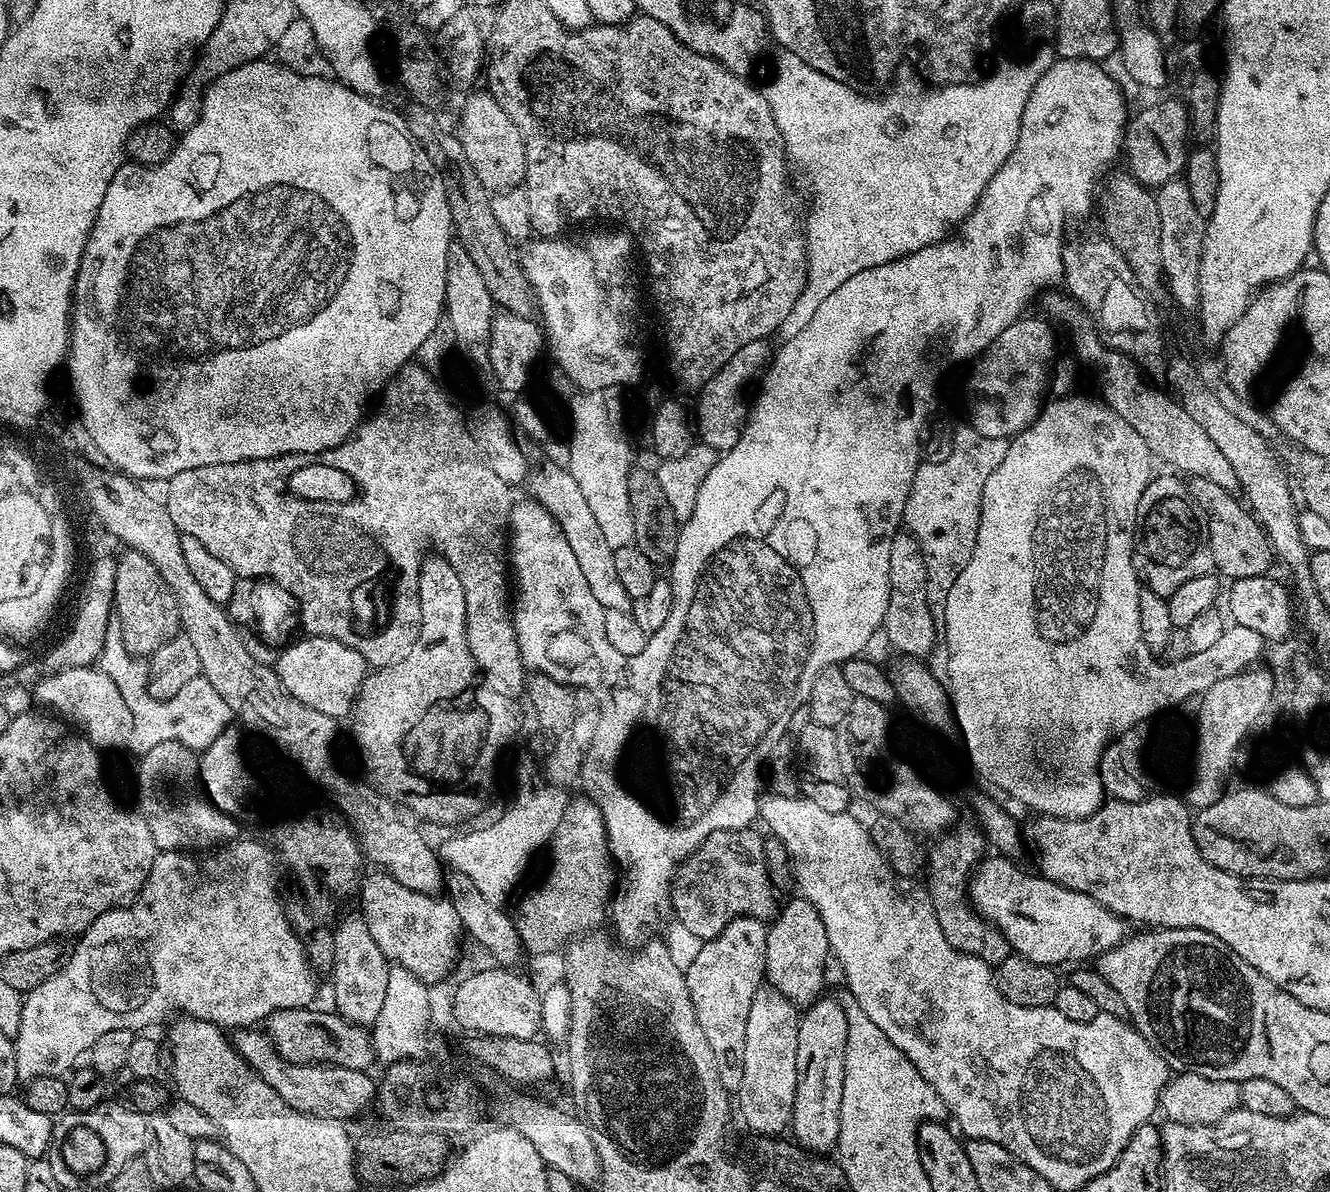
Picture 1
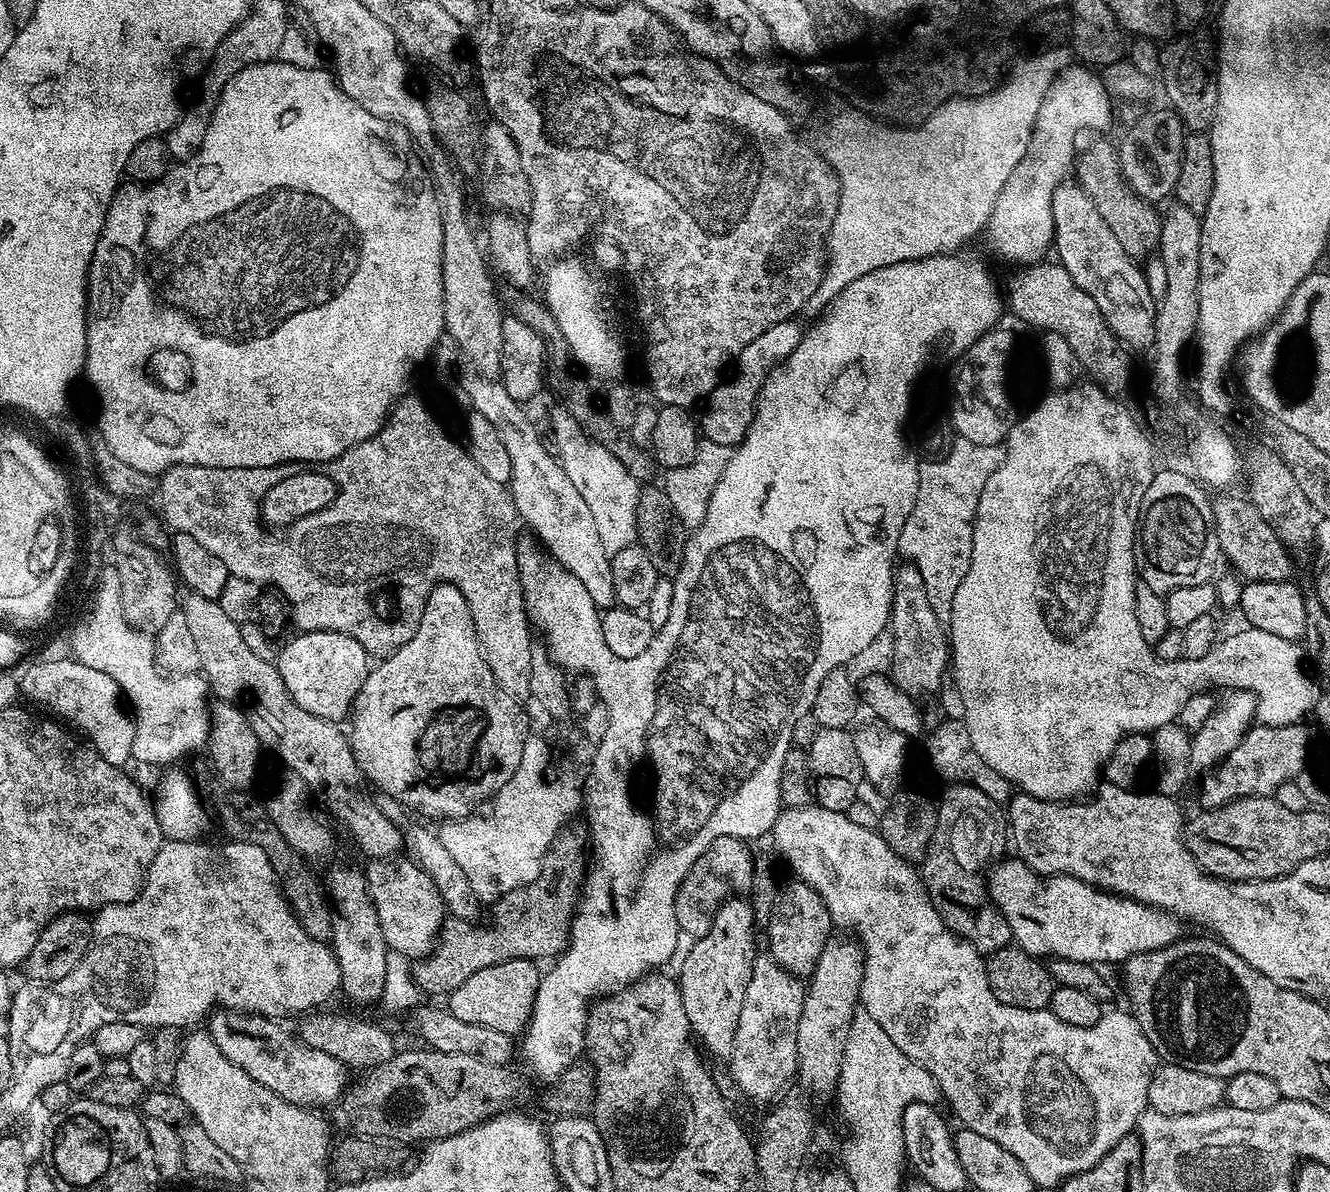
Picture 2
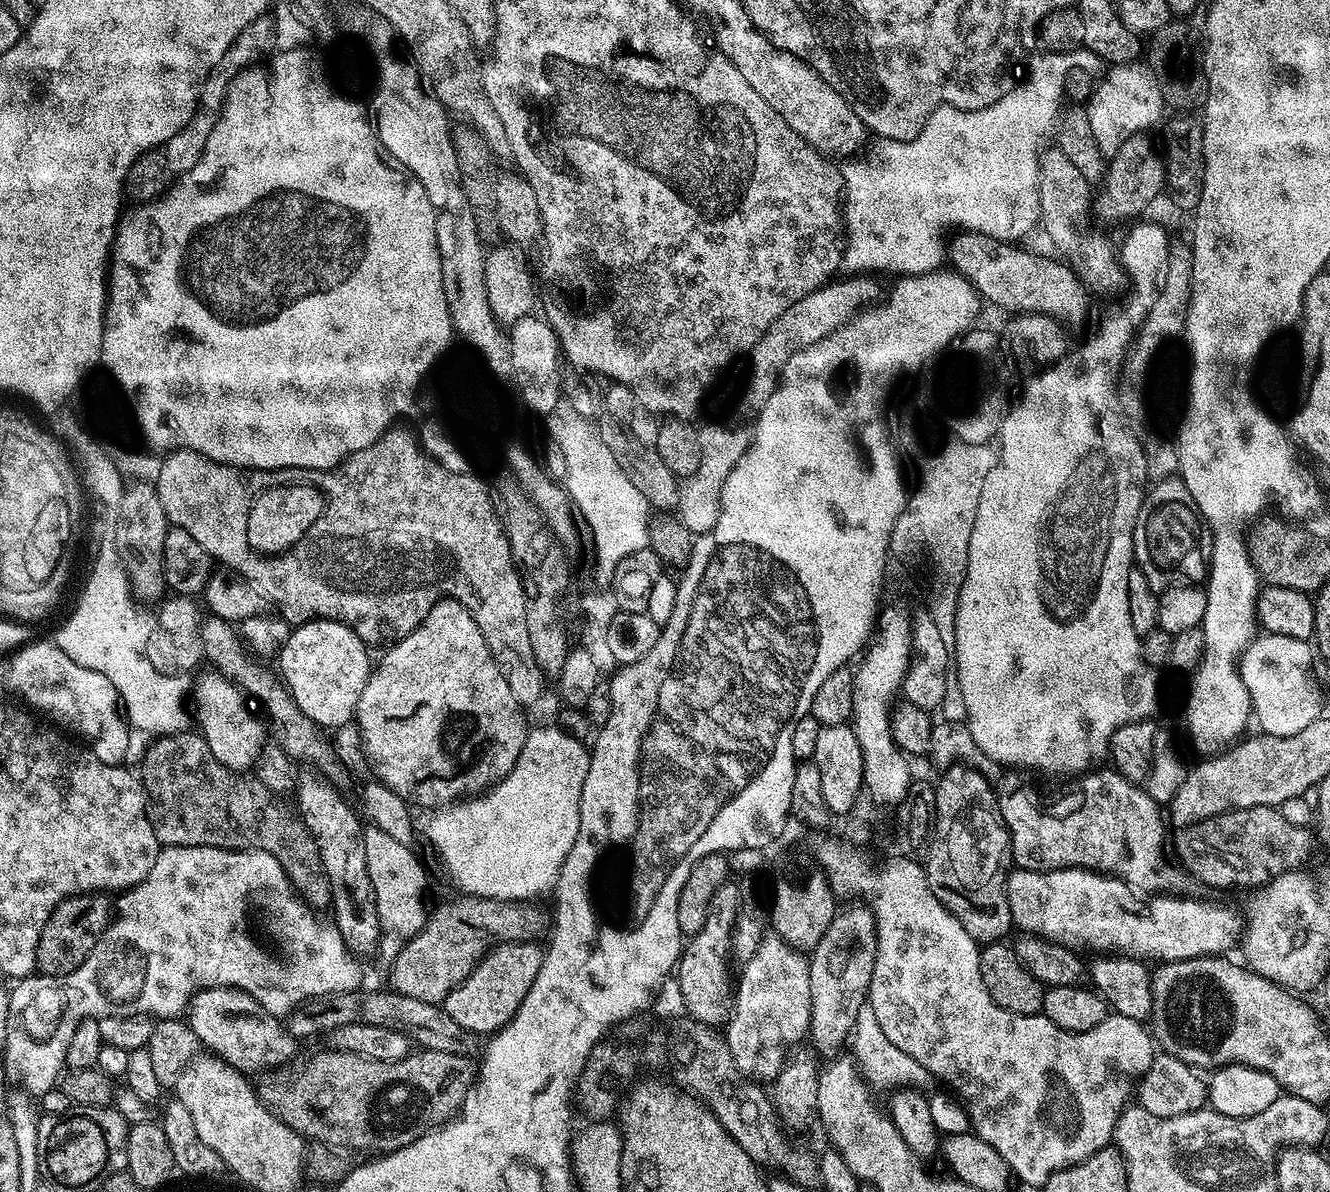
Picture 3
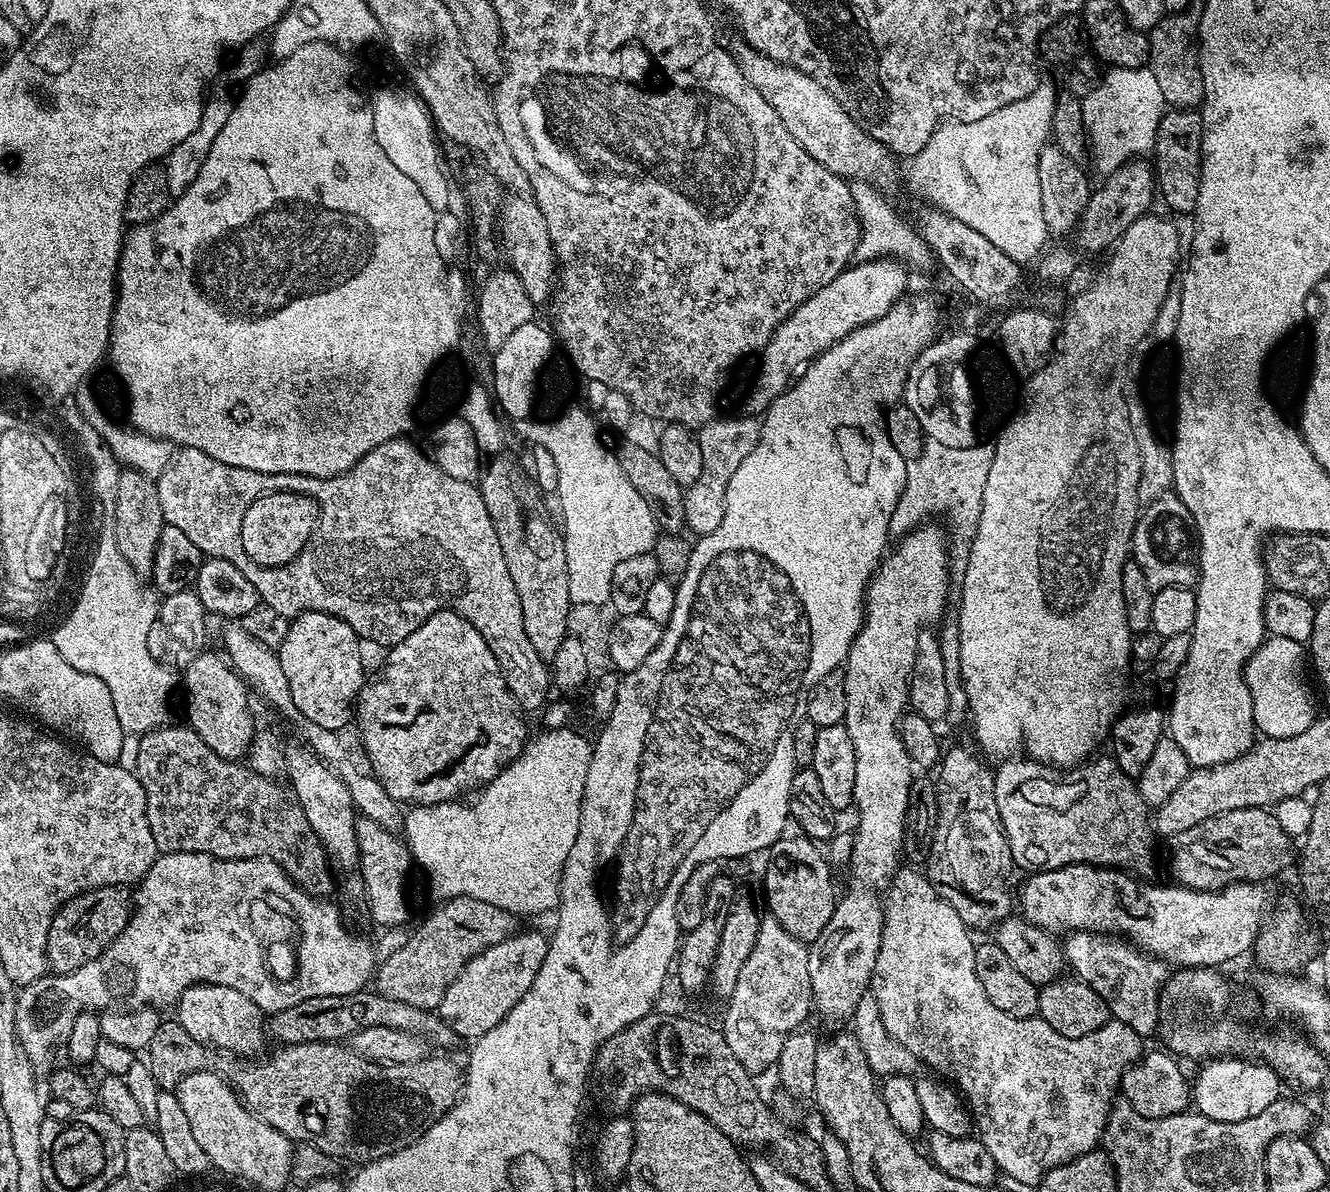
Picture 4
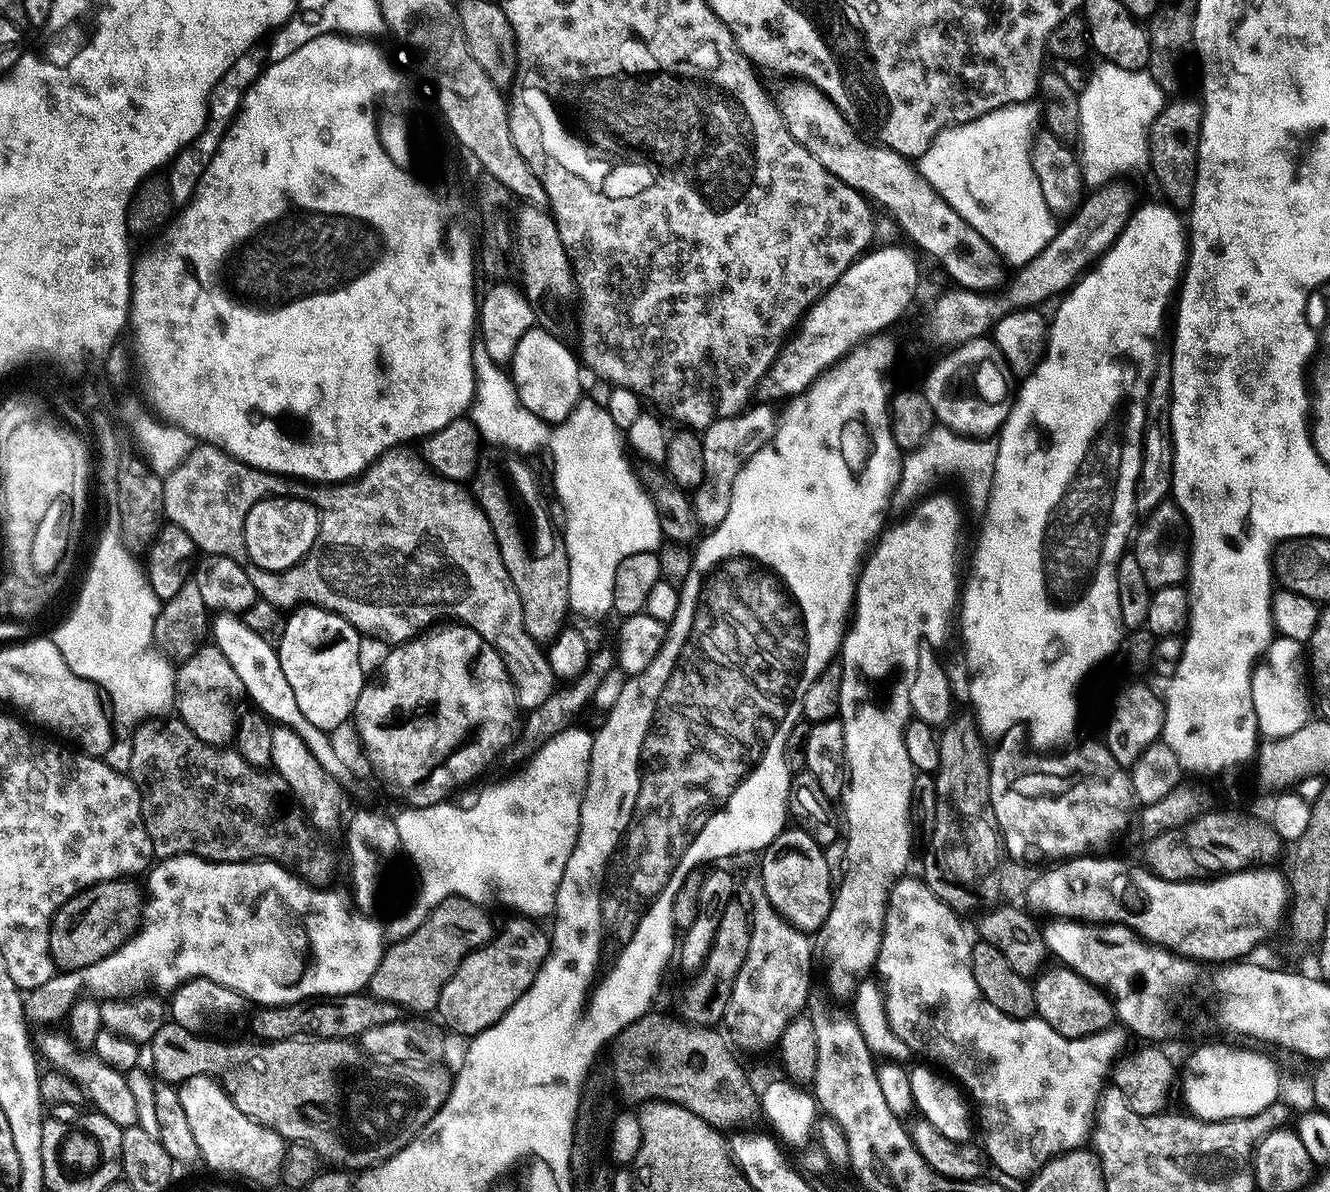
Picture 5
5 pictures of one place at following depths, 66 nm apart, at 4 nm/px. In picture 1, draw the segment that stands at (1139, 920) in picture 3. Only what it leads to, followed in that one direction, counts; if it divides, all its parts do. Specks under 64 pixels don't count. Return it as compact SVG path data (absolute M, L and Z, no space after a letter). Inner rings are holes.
M992 854L981 860L975 871L971 873L966 891L976 915L988 921L1008 939L1015 955L1030 958L1030 962L1061 966L1060 964L1066 963L1067 960L1088 962L1086 960L1099 958L1102 953L1109 952L1111 948L1125 940L1125 921L1115 916L1113 912L1108 912L1104 906L1094 902L1086 894L1063 888L1052 880L1045 880L1039 874L1031 876L1011 862L1013 861L1007 855L1001 854Z

